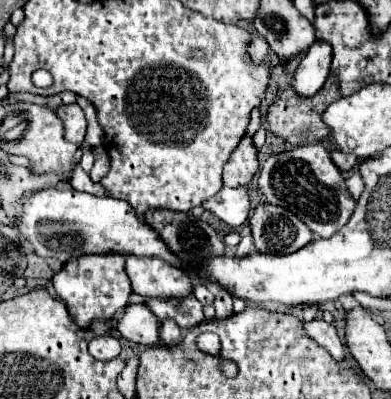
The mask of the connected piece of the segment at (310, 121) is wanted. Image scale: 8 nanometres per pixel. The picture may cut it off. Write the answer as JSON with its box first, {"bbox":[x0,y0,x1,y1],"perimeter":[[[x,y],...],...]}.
{"bbox":[267,77,341,147],"perimeter":[[[329,77],[325,81],[325,87],[315,95],[311,97],[309,101],[303,101],[301,97],[295,97],[295,93],[291,93],[291,85],[287,85],[273,101],[273,105],[269,107],[269,113],[267,113],[267,123],[269,123],[269,129],[277,135],[277,137],[283,137],[285,141],[289,141],[293,147],[295,145],[307,145],[307,143],[317,143],[319,139],[327,137],[329,135],[329,129],[327,125],[323,125],[321,121],[321,113],[327,105],[331,105],[333,101],[337,101],[341,95],[339,95],[339,89],[335,89],[335,79]]]}

